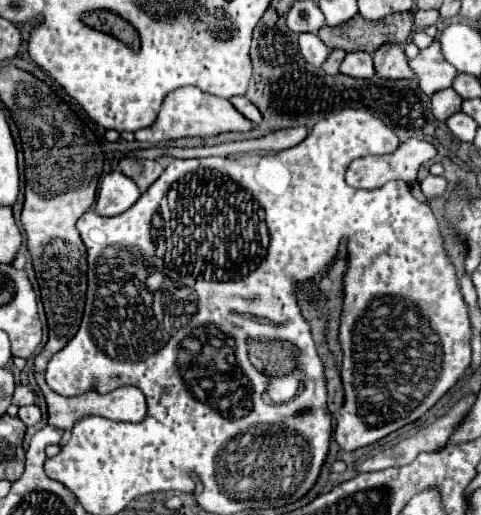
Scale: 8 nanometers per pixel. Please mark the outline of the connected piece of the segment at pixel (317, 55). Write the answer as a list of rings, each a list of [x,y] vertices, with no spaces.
[[[308,32],[308,34],[300,34],[300,52],[306,62],[320,66],[328,58],[330,48],[316,34]]]

